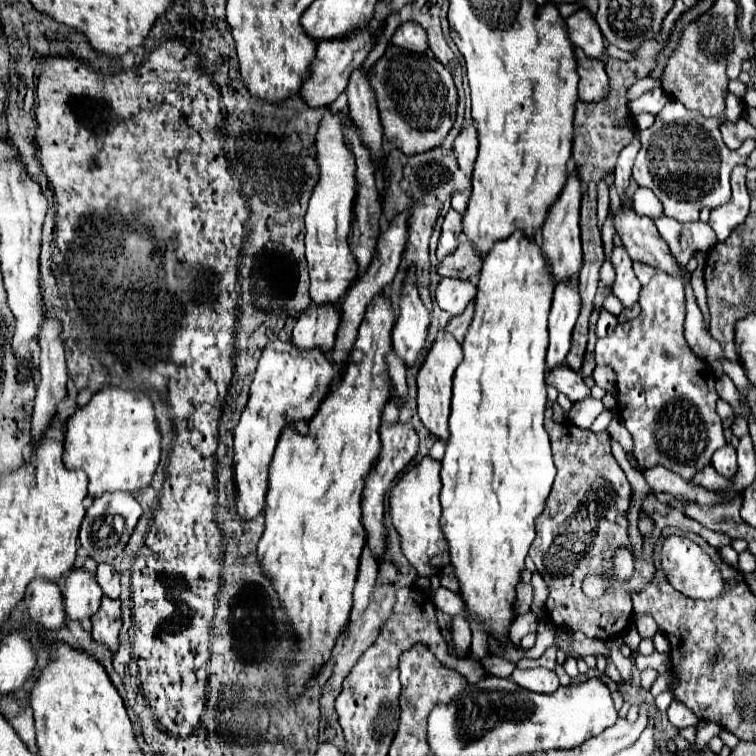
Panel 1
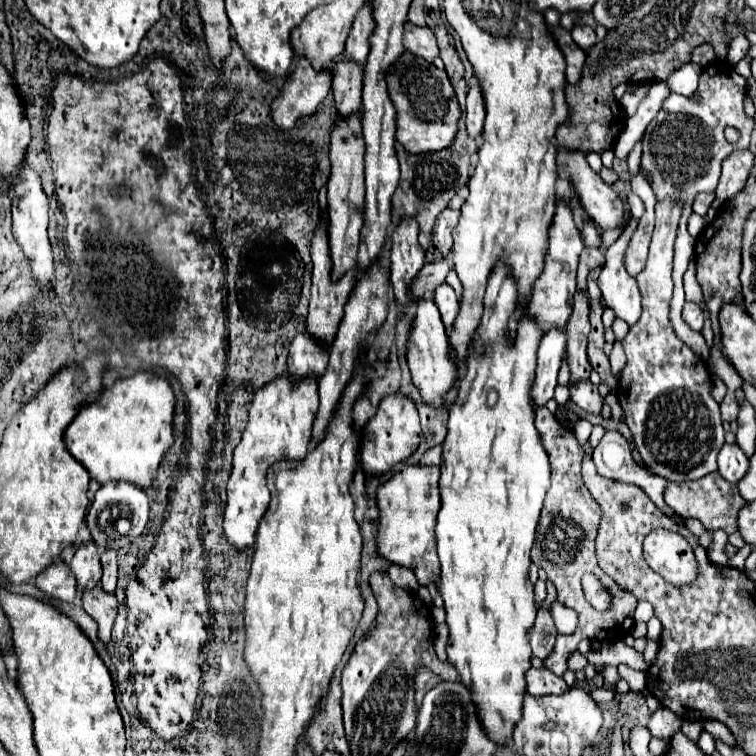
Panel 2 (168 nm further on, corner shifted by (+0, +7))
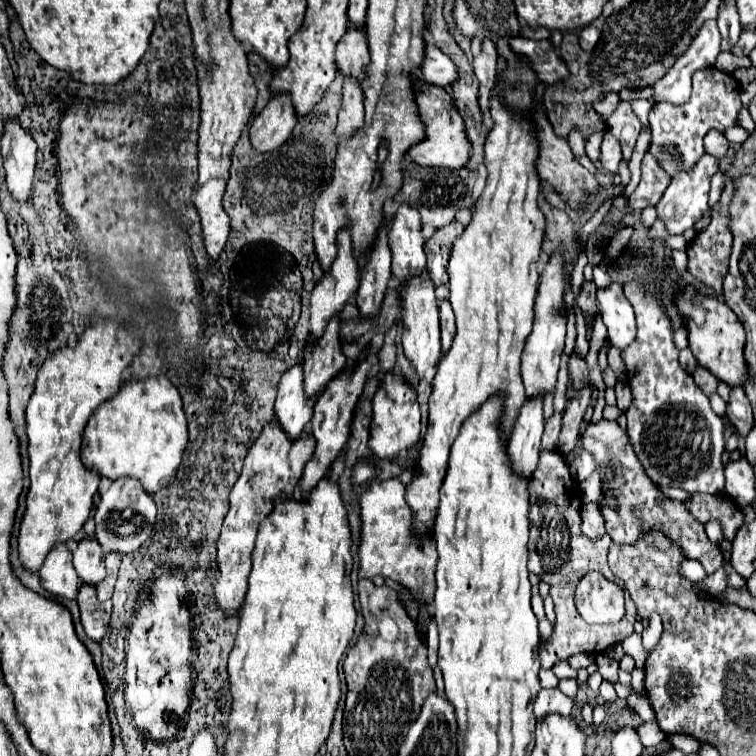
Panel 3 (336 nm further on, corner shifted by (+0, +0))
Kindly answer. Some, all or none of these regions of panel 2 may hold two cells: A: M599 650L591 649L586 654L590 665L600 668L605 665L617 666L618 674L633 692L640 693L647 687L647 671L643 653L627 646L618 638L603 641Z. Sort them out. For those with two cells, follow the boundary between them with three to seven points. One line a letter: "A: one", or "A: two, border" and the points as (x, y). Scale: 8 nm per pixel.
A: two, border (617, 667), (620, 664), (625, 664), (634, 669), (644, 671)

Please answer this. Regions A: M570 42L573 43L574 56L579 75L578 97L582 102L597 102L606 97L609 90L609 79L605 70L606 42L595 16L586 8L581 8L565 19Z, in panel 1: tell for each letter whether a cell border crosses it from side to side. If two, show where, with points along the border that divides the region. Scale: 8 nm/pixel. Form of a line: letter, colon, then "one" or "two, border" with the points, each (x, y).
A: two, border (573, 46), (577, 46), (587, 56), (603, 59)

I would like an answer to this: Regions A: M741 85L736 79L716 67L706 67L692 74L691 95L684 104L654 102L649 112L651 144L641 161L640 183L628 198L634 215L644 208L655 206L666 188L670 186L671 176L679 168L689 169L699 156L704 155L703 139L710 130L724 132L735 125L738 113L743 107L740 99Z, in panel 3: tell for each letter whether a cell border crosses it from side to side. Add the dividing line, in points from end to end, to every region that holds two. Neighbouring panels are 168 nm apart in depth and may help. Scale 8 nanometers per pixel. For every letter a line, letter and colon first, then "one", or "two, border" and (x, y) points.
A: two, border (649, 149), (659, 163), (670, 176)

